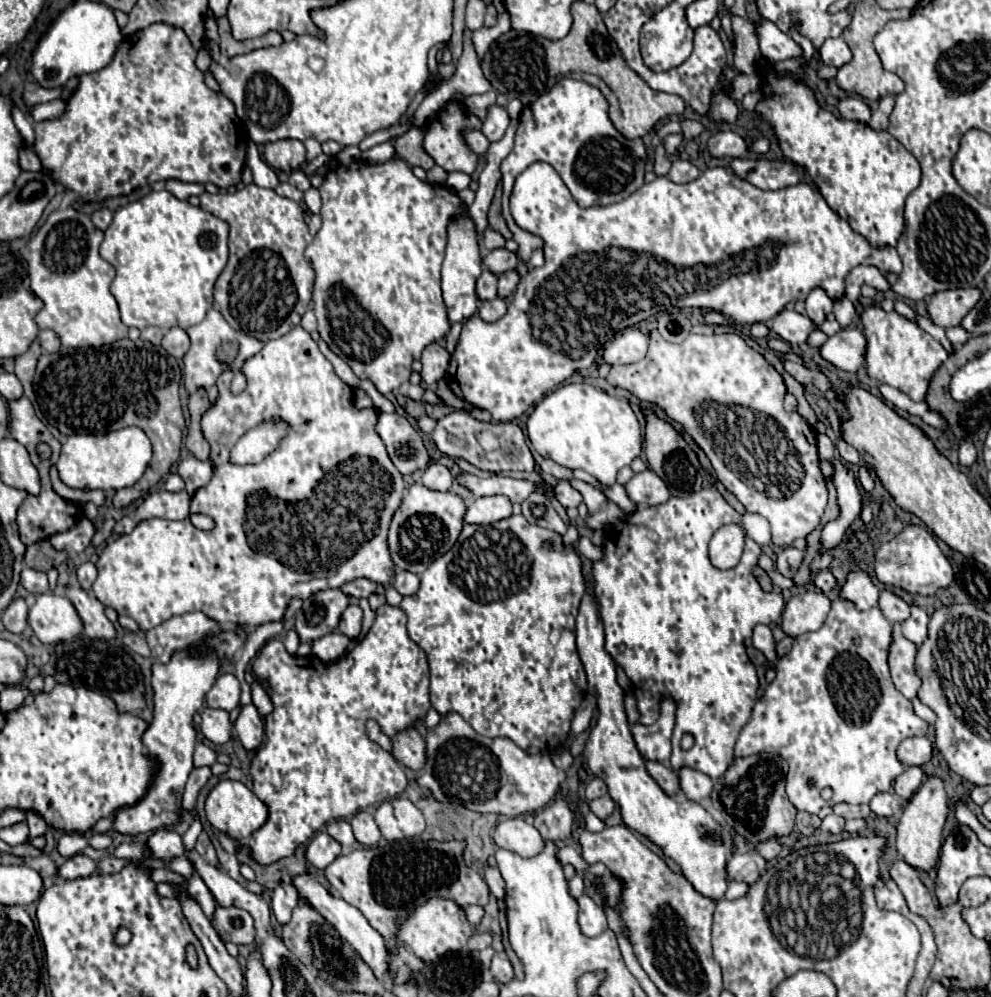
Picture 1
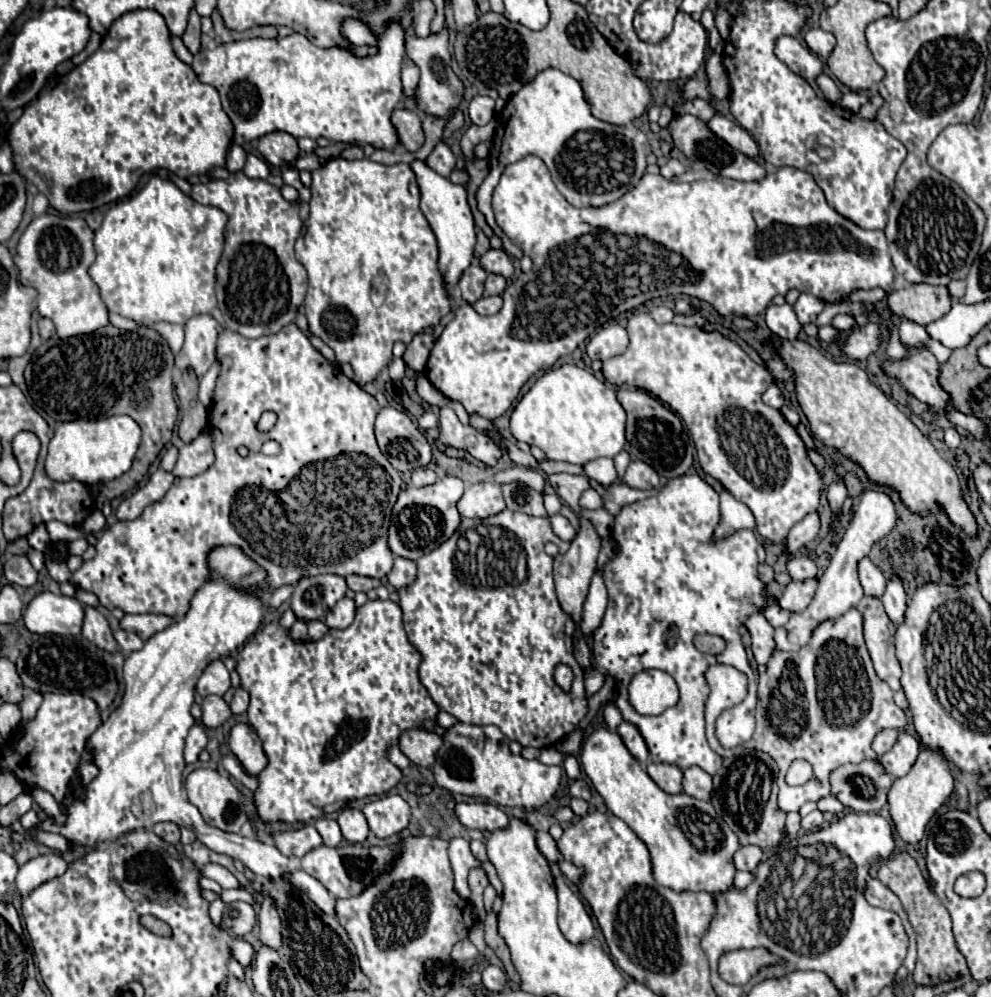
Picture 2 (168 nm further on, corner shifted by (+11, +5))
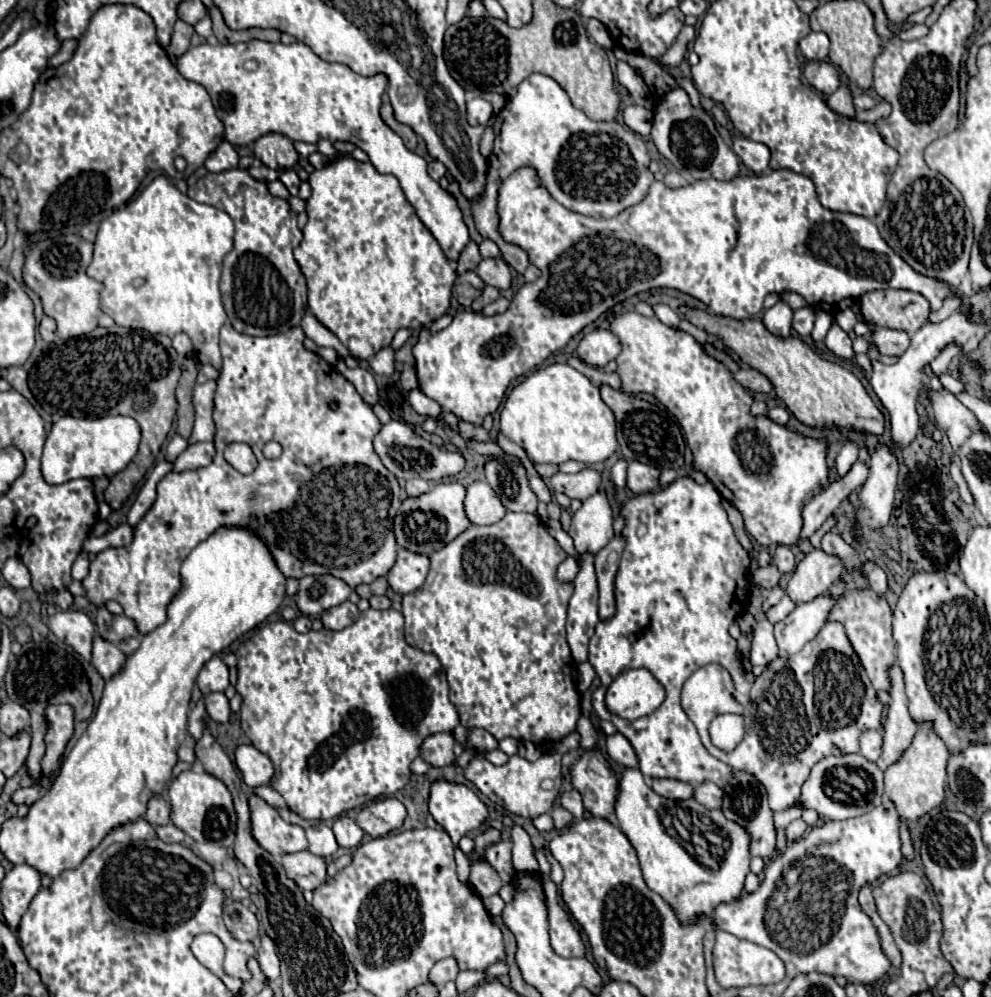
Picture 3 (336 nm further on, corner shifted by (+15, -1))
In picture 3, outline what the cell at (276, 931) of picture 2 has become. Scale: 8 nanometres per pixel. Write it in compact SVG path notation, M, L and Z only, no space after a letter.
M262 934L262 942L258 948L258 962L260 962L260 968L268 980L280 978L280 960L276 956L276 946L266 934Z

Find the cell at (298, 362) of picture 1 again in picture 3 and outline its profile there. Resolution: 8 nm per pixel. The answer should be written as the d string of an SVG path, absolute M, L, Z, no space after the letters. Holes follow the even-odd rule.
M228 322L222 326L220 350L224 366L220 370L214 398L214 462L198 470L168 472L168 476L160 480L158 498L146 512L146 516L140 520L140 524L134 528L132 544L128 548L106 548L90 564L90 574L82 580L82 584L92 604L106 604L108 600L116 600L122 604L124 614L134 620L142 636L152 632L156 626L164 624L166 606L172 596L180 590L182 560L188 556L188 552L192 552L196 544L206 540L220 526L250 524L252 528L258 528L264 540L268 542L272 556L278 562L278 568L286 578L302 578L308 574L332 574L344 580L350 588L356 588L388 574L388 570L394 566L398 548L390 522L396 510L400 508L400 486L398 480L384 468L372 446L372 440L376 432L380 432L382 424L372 412L372 408L360 398L356 388L344 376L340 376L334 366L330 366L318 354L306 350L302 342L304 332L300 326L290 328L288 332L280 332L276 336L262 338L244 336L236 332ZM332 400L338 402L338 410L332 410L328 406L328 402ZM270 440L278 442L284 448L282 456L276 460L266 460L262 456L262 448ZM232 442L246 442L254 450L258 458L258 468L252 474L244 476L224 460L224 448ZM336 492L342 492L344 498L336 498ZM332 498L336 498L336 504L328 504L328 512L324 512L324 502Z

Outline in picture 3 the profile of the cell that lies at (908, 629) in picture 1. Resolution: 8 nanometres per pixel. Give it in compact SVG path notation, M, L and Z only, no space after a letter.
M872 560L864 562L864 564L862 564L862 568L864 568L864 574L866 574L866 580L868 580L870 588L872 588L876 594L884 594L884 592L888 590L884 570L882 570L876 562L872 562Z

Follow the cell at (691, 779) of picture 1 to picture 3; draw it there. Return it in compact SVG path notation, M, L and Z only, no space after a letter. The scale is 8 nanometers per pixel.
M704 782L704 784L698 784L694 788L694 800L700 802L702 806L706 806L708 810L714 810L714 808L720 808L720 800L724 798L724 790L718 788L716 784L712 782Z

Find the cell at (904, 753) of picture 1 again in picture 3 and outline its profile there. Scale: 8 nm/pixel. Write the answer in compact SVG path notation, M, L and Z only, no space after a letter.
M876 730L864 732L860 736L860 754L870 762L876 762L880 758L880 752L882 752L882 734Z

